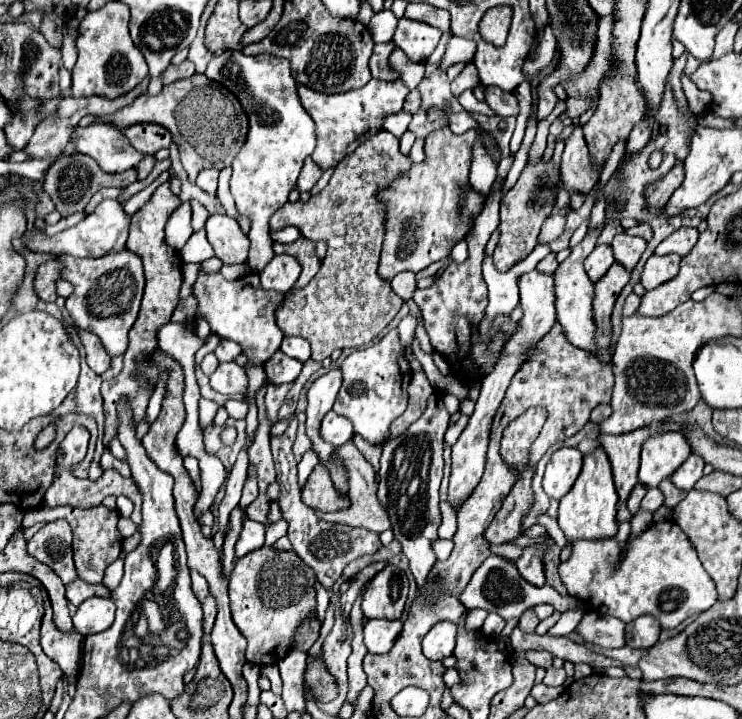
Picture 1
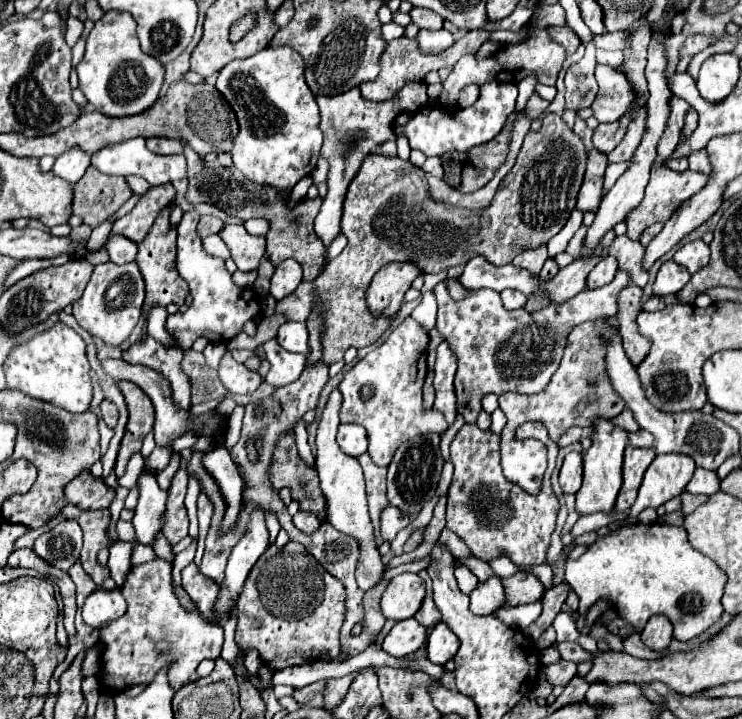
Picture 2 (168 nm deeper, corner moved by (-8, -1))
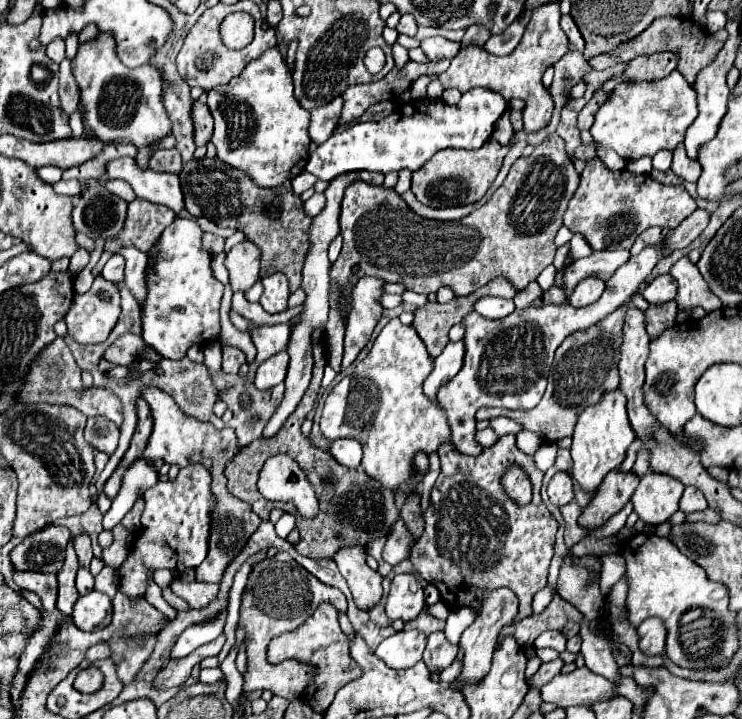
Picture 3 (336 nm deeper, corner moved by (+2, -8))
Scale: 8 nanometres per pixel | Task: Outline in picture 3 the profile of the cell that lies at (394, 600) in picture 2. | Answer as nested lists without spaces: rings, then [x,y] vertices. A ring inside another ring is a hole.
[[[413,573],[395,575],[391,579],[391,591],[387,597],[387,617],[389,619],[403,619],[411,621],[415,619],[423,609],[423,585],[417,581]]]

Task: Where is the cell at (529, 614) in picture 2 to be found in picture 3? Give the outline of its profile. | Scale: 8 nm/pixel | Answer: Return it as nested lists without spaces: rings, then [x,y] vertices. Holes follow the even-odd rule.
[[[547,585],[547,587],[543,587],[543,589],[535,595],[535,599],[533,599],[533,613],[541,613],[541,611],[551,603],[551,599],[557,595],[555,589],[557,589],[555,585]]]

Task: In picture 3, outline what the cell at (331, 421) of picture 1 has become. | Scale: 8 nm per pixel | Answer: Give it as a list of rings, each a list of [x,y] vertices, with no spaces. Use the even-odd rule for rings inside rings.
[[[337,439],[331,443],[331,455],[345,467],[357,469],[361,465],[361,443],[353,439]]]

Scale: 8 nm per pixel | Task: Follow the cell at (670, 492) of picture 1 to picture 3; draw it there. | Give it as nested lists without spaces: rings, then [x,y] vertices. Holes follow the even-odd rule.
[[[705,509],[699,513],[691,513],[687,515],[687,521],[705,521],[705,523],[717,523],[721,521],[721,515],[715,509]]]

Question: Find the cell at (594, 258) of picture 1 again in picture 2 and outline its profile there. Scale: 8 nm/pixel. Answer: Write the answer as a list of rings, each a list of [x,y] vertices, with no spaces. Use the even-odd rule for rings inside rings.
[[[603,256],[599,260],[599,264],[589,272],[587,276],[587,286],[589,288],[601,288],[605,284],[609,284],[615,278],[617,272],[617,262],[611,256]]]

